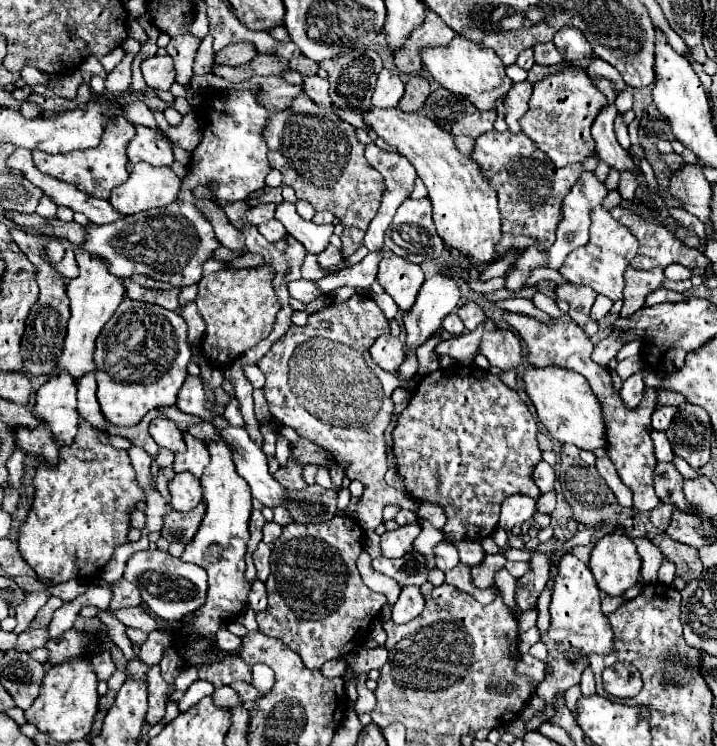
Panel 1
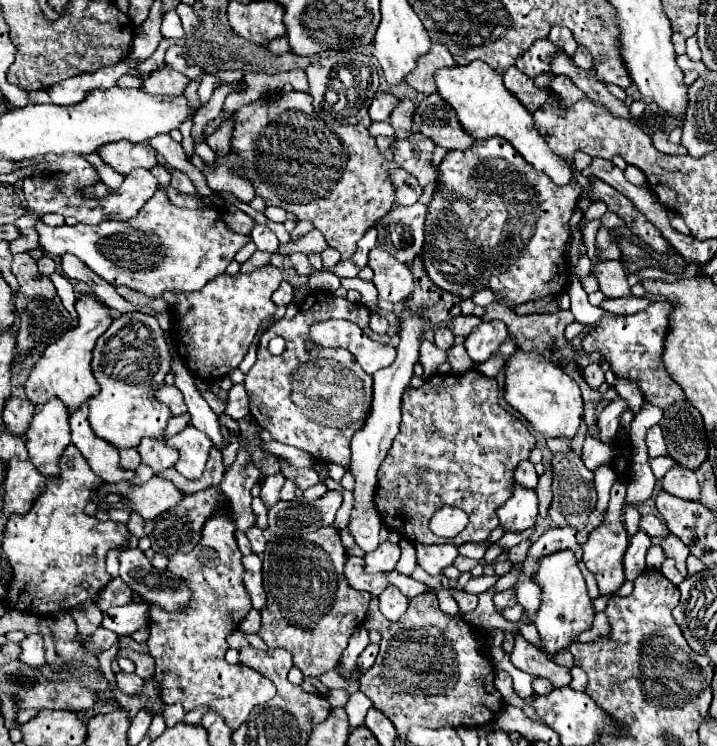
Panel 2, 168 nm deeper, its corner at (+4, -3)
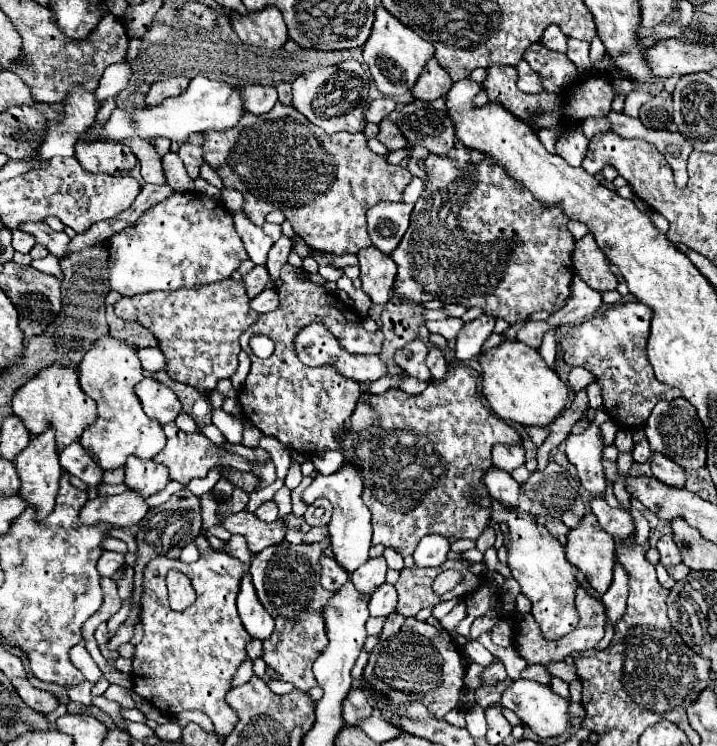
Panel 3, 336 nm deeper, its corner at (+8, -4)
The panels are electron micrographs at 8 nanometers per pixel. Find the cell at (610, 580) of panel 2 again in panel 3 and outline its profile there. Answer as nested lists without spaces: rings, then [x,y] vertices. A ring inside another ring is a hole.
[[[588,513],[576,529],[568,533],[566,559],[578,567],[590,585],[604,595],[612,583],[612,569],[616,563],[616,541],[610,533],[600,529],[596,517]]]

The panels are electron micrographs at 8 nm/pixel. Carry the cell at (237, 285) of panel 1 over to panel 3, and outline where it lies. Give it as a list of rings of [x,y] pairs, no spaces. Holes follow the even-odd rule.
[[[224,279],[212,285],[176,291],[152,291],[144,295],[122,297],[116,305],[116,315],[122,319],[140,321],[156,339],[166,355],[168,375],[174,381],[188,383],[200,393],[210,393],[220,379],[228,379],[238,369],[238,339],[252,325],[258,313],[250,309],[250,297],[242,281]]]

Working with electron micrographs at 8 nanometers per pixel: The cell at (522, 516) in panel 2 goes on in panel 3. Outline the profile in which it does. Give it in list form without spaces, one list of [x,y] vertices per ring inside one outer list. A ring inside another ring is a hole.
[[[490,467],[488,473],[484,475],[484,483],[486,483],[494,501],[506,503],[508,507],[518,507],[520,485],[512,479],[510,473],[504,473],[498,467]]]

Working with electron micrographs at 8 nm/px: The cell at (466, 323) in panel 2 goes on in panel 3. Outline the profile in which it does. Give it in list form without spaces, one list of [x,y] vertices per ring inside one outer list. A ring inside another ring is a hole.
[[[444,319],[444,321],[428,321],[426,327],[430,329],[430,333],[440,333],[444,335],[448,341],[454,341],[460,333],[460,329],[464,327],[462,319]]]

